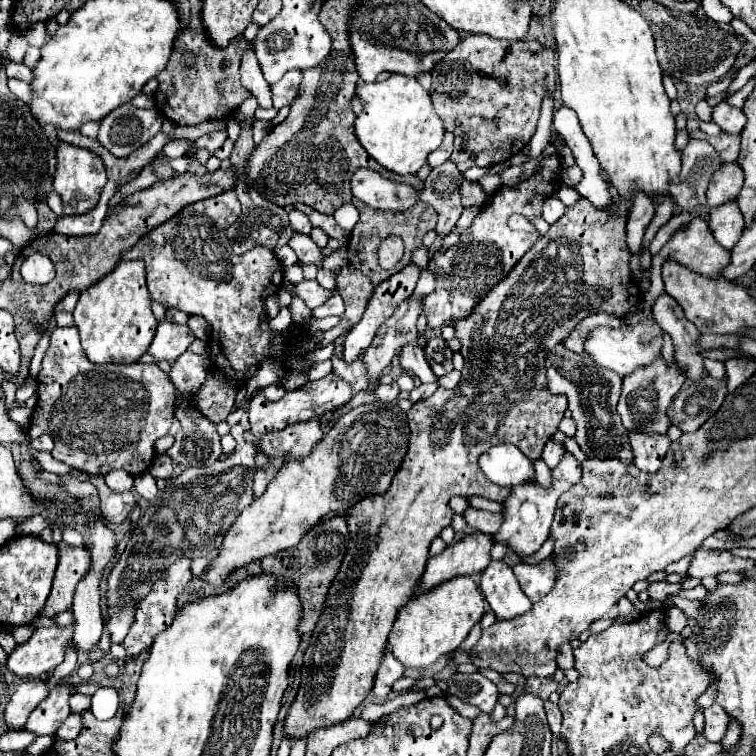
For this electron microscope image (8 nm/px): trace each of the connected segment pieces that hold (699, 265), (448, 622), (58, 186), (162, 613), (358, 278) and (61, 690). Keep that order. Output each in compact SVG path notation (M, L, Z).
M694 219L692 223L688 223L686 227L682 227L680 231L676 231L670 241L658 251L658 255L654 255L654 261L652 261L652 279L650 279L650 287L648 291L644 293L644 301L648 305L654 305L656 303L656 297L664 291L662 287L662 265L664 261L676 261L676 263L682 263L686 265L688 269L694 269L694 273L700 273L702 277L708 277L708 279L714 279L714 277L720 277L722 269L726 269L726 265L730 265L730 251L726 251L724 247L720 247L716 243L716 239L712 237L712 231L708 227L708 223L704 219Z
M454 577L430 593L416 593L400 609L388 635L388 651L404 667L430 667L440 657L454 653L484 613L486 603L476 581L472 577Z
M60 141L56 155L58 155L58 167L56 167L56 175L54 175L54 189L60 193L60 197L64 201L64 213L78 215L78 213L90 211L92 205L98 203L100 191L108 181L102 159L98 155L94 155L92 151L82 151L80 147L64 143L64 141Z
M184 557L184 559L178 559L172 567L166 569L166 577L156 581L156 585L152 587L152 593L150 593L144 601L138 603L138 607L136 607L136 621L134 621L134 625L132 625L130 633L128 633L128 637L126 637L124 643L122 643L124 649L126 649L126 653L128 653L128 657L138 657L140 653L146 653L146 651L150 649L154 637L156 637L158 633L162 633L166 627L172 625L174 615L176 615L176 611L178 611L176 599L178 599L178 595L184 591L184 587L188 585L190 579L192 579L190 559L186 559L186 557Z
M342 267L336 277L338 291L340 291L344 305L346 305L344 315L352 325L356 325L366 311L368 299L374 291L374 287L370 283L372 281L364 273L356 271L354 267Z
M56 685L54 691L30 713L24 731L30 731L34 735L56 735L58 727L64 723L64 719L70 715L68 697L72 691L68 691L66 685Z

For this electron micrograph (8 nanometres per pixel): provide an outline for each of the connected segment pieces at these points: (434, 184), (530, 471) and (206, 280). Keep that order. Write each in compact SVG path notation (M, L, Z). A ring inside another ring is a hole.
M446 161L444 165L430 171L424 181L424 189L418 191L420 201L432 205L438 213L438 235L448 235L464 211L460 203L460 185L464 181L464 173L456 169L454 161Z
M494 445L480 457L484 475L500 487L516 487L536 479L534 461L526 457L516 445Z
M224 191L216 197L202 199L186 205L170 221L148 233L140 243L122 253L122 259L142 259L146 263L146 279L150 297L162 303L166 309L178 309L188 315L204 317L210 325L210 359L212 371L204 385L192 393L192 405L196 405L202 417L208 417L214 425L226 421L236 393L250 379L244 363L260 367L268 357L276 357L272 333L278 333L284 341L292 341L292 331L262 331L262 319L266 315L266 297L282 287L284 271L272 249L256 245L256 249L234 255L226 249L224 227L240 215L240 203L236 193Z

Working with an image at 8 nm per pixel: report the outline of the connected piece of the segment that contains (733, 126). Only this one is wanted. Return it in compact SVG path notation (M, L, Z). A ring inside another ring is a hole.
M718 103L712 111L712 119L716 125L720 125L720 129L724 133L734 133L734 135L740 135L746 125L744 111L738 107L732 107L728 103Z

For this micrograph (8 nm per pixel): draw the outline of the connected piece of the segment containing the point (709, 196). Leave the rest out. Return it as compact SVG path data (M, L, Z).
M724 163L720 171L714 173L708 191L706 191L706 201L708 207L720 207L724 203L736 201L740 189L742 189L742 169L738 163Z

